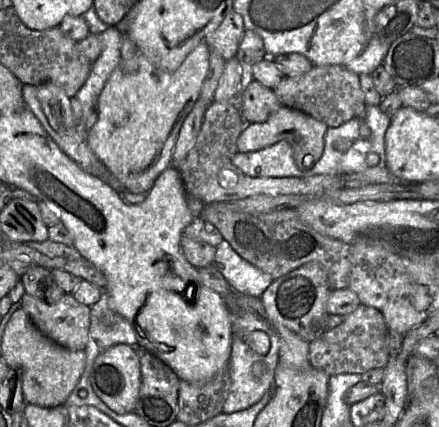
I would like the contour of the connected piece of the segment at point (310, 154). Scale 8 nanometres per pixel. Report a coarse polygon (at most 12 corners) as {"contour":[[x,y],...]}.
{"contour":[[281,106],[246,124],[239,152],[286,140],[309,170],[322,156],[327,124]]}

